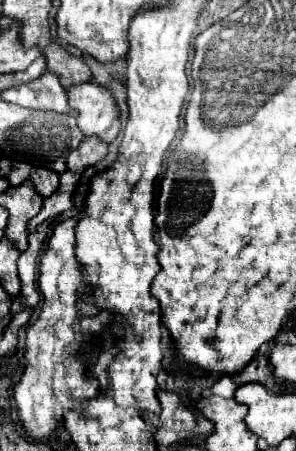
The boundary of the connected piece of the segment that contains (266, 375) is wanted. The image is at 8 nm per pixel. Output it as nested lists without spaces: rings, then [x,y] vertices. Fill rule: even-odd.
[[[254,356],[252,362],[248,362],[244,370],[232,374],[232,380],[238,386],[248,384],[248,382],[258,382],[258,384],[266,386],[268,392],[272,392],[272,394],[278,392],[278,382],[272,376],[272,364],[268,364],[268,360],[264,356]]]

